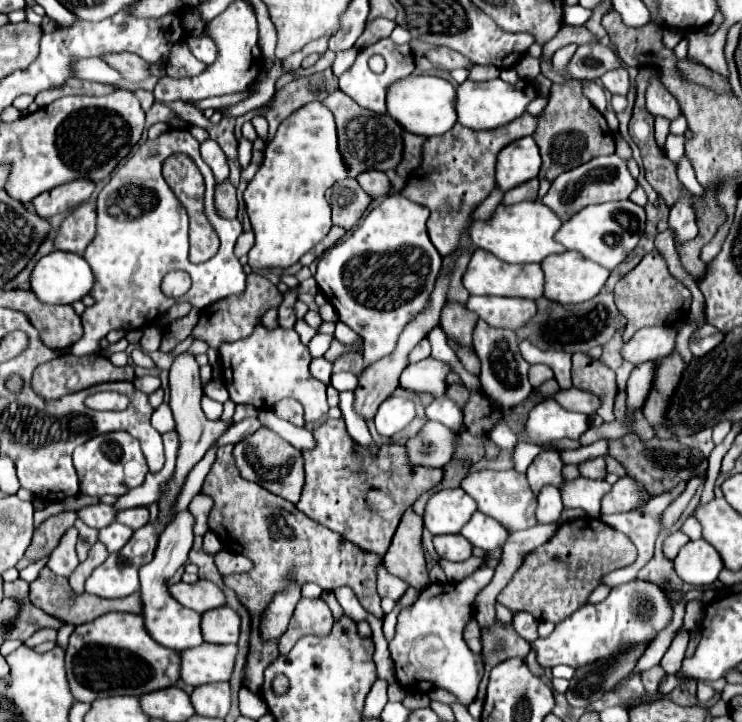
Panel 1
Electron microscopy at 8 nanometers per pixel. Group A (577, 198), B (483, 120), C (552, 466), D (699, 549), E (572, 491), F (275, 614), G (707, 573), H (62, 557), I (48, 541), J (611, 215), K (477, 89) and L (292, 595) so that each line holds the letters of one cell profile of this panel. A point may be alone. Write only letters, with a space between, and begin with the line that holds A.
A
B K
C
D G
E
F L
H
I
J

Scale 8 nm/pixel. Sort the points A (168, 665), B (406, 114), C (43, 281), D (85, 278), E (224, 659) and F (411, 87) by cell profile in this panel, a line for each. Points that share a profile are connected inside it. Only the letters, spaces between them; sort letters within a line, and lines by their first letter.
A
B F
C D
E

